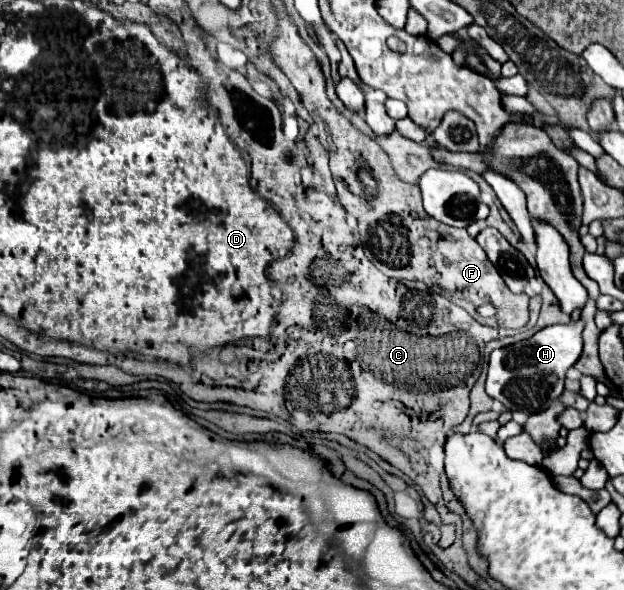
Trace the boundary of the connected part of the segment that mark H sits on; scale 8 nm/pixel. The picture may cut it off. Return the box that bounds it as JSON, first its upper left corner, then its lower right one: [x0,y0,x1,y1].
[486,320,582,412]

